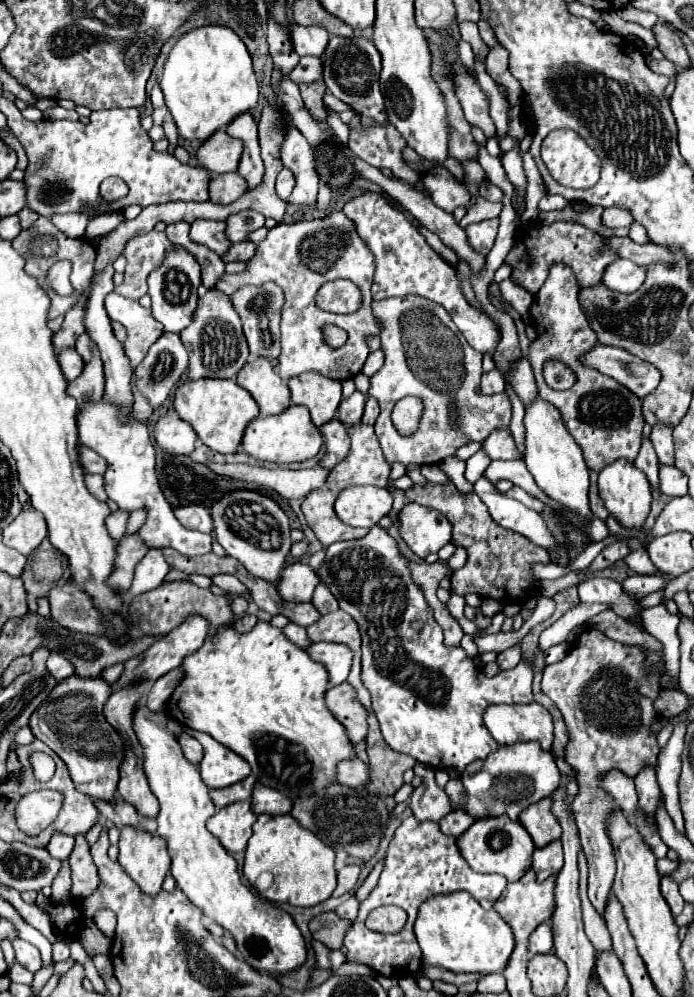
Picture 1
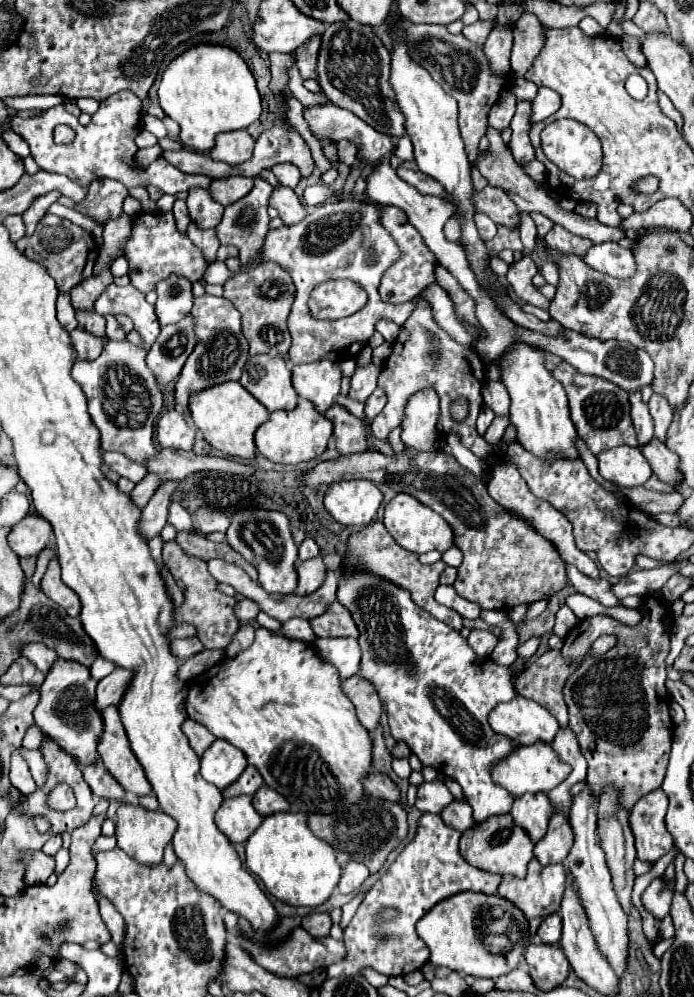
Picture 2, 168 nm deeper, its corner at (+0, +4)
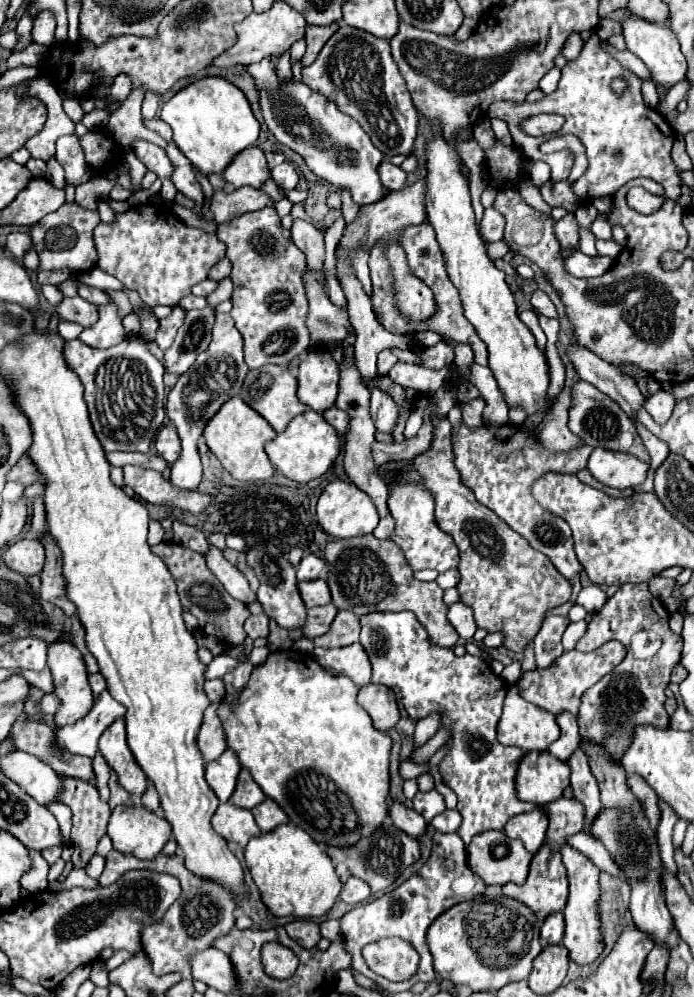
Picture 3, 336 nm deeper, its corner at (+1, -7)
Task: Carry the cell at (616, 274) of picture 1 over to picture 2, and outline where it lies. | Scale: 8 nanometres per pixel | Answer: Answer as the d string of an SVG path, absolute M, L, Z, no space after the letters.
M602 243L602 245L594 245L586 257L584 263L600 273L606 273L610 277L632 277L634 275L634 255L632 251L620 247L618 243Z

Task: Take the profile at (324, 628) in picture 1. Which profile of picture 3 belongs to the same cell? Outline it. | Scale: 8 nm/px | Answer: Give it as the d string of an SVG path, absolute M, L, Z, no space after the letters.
M337 612L331 628L327 634L319 636L313 640L315 646L321 646L321 648L337 648L337 646L349 646L353 642L359 640L359 632L361 632L361 626L359 626L359 618L353 614L353 612Z

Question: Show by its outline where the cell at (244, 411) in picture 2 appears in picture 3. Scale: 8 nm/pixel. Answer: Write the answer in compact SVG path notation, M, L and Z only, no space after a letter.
M241 398L227 400L223 408L209 420L203 436L209 450L219 458L223 468L233 478L257 482L257 480L269 480L271 476L275 476L275 468L265 454L265 442L273 440L277 432L269 428L267 420L261 414L253 412L253 408L249 408Z

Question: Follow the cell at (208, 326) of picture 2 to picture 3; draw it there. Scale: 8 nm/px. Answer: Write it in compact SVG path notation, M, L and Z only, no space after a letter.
M217 314L217 324L213 328L213 340L205 352L201 352L189 372L181 374L173 390L167 398L167 416L175 424L177 434L181 438L181 456L171 466L171 482L185 490L193 490L199 486L203 478L201 460L197 442L203 436L205 424L219 412L219 408L233 396L241 392L241 384L247 376L249 368L243 362L243 338L235 328L235 322L229 314Z

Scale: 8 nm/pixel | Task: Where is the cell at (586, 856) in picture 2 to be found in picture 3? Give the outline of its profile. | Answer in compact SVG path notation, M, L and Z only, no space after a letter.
M577 748L577 752L573 752L571 760L567 762L571 768L571 786L573 786L573 794L579 802L585 804L585 832L589 834L589 826L595 820L595 816L601 810L601 802L599 802L599 786L597 780L589 768L587 756L581 748Z

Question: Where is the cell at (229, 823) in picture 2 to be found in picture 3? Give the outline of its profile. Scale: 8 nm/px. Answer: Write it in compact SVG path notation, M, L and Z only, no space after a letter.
M229 802L219 804L211 824L213 824L215 832L221 834L227 842L235 842L241 848L247 846L249 838L261 834L251 810L237 808L237 806L229 804Z

